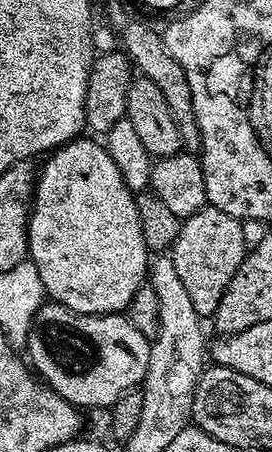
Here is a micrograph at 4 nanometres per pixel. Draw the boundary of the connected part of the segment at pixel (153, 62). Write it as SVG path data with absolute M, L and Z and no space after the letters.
M133 19L121 27L121 43L120 46L123 48L124 54L129 56L132 66L136 70L138 67L141 70L138 72L144 78L155 81L155 85L159 85L159 90L167 101L167 107L171 109L171 115L175 117L175 121L179 125L182 148L190 153L200 152L201 134L199 133L199 125L195 121L191 85L187 81L179 61L175 61L175 57L171 57L171 53L165 47L164 38L158 32L156 35L147 24Z

